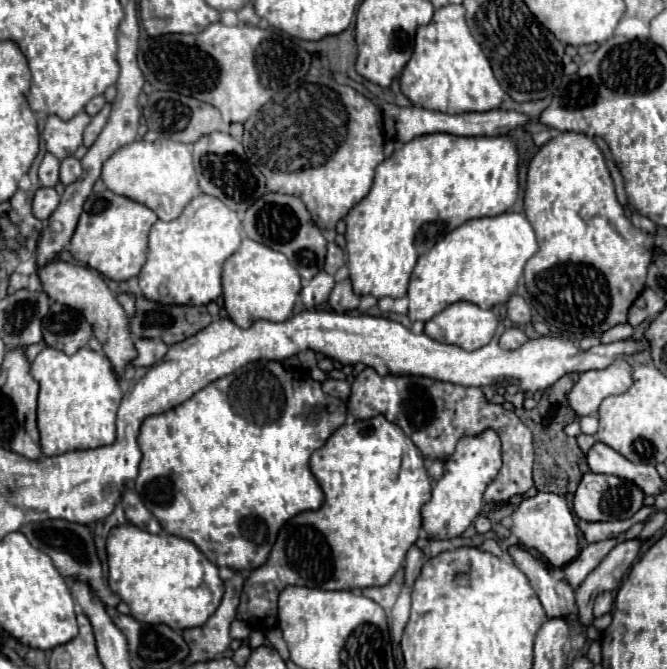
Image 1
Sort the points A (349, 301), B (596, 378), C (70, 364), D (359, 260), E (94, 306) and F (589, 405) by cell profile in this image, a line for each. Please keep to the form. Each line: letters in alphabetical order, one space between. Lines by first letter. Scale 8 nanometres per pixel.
A
B F
C
D
E

